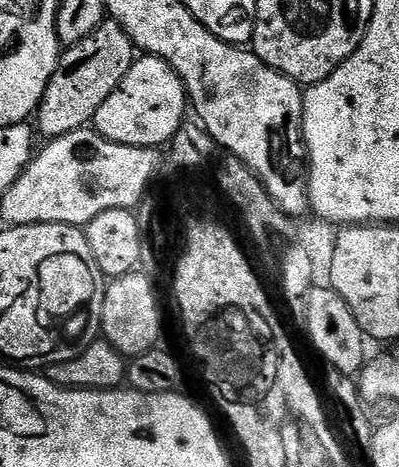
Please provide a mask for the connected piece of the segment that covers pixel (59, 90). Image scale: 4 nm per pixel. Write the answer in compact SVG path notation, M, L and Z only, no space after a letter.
M111 21L104 22L78 45L67 48L60 56L60 64L56 66L54 77L50 77L50 85L46 87L34 116L35 130L39 134L41 131L45 135L43 138L48 141L71 131L85 130L95 120L98 109L102 109L102 101L106 101L106 97L118 89L137 55L126 29Z

